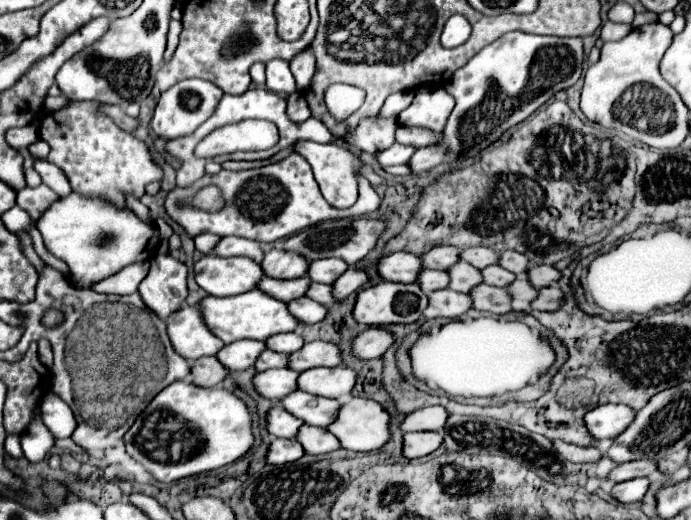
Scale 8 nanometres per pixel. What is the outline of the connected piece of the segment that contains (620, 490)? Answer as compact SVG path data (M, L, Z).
M632 478L632 480L626 480L626 482L614 484L612 496L618 498L620 502L638 502L638 500L644 498L648 488L650 488L648 478Z

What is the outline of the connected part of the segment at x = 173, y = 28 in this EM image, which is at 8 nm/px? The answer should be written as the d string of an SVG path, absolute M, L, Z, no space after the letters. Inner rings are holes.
M170 20L170 28L168 28L168 48L164 52L164 60L170 60L172 58L172 54L176 50L176 44L178 44L180 30L182 30L182 22L180 20Z

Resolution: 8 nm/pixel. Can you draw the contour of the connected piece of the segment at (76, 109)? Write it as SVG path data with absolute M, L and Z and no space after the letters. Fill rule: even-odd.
M68 100L68 104L56 112L50 112L42 124L40 124L40 138L44 142L50 144L50 154L48 154L48 162L56 164L66 178L70 180L70 186L74 192L78 194L98 194L104 196L108 200L112 200L116 206L124 206L124 194L134 194L136 198L144 196L146 192L146 184L154 182L154 180L162 180L164 178L164 170L152 160L150 148L146 142L122 132L110 116L102 114L100 110L100 102L92 100L92 102L76 102L76 100Z

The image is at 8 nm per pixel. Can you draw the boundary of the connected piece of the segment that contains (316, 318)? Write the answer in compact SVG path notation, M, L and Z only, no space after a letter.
M306 296L300 298L300 300L292 300L292 302L288 304L288 308L290 308L290 312L292 312L298 320L302 320L304 324L320 322L320 320L324 320L326 314L328 314L328 308L326 308L326 306L316 304L314 300L306 300Z

